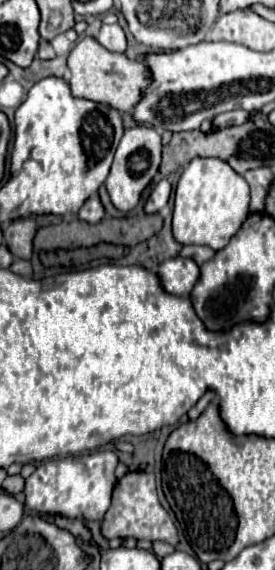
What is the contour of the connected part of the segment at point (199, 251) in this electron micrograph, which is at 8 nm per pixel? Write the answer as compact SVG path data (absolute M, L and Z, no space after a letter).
M187 245L181 249L181 255L183 257L191 257L195 259L199 265L211 261L211 257L215 257L215 251L211 247L205 247L205 245Z

